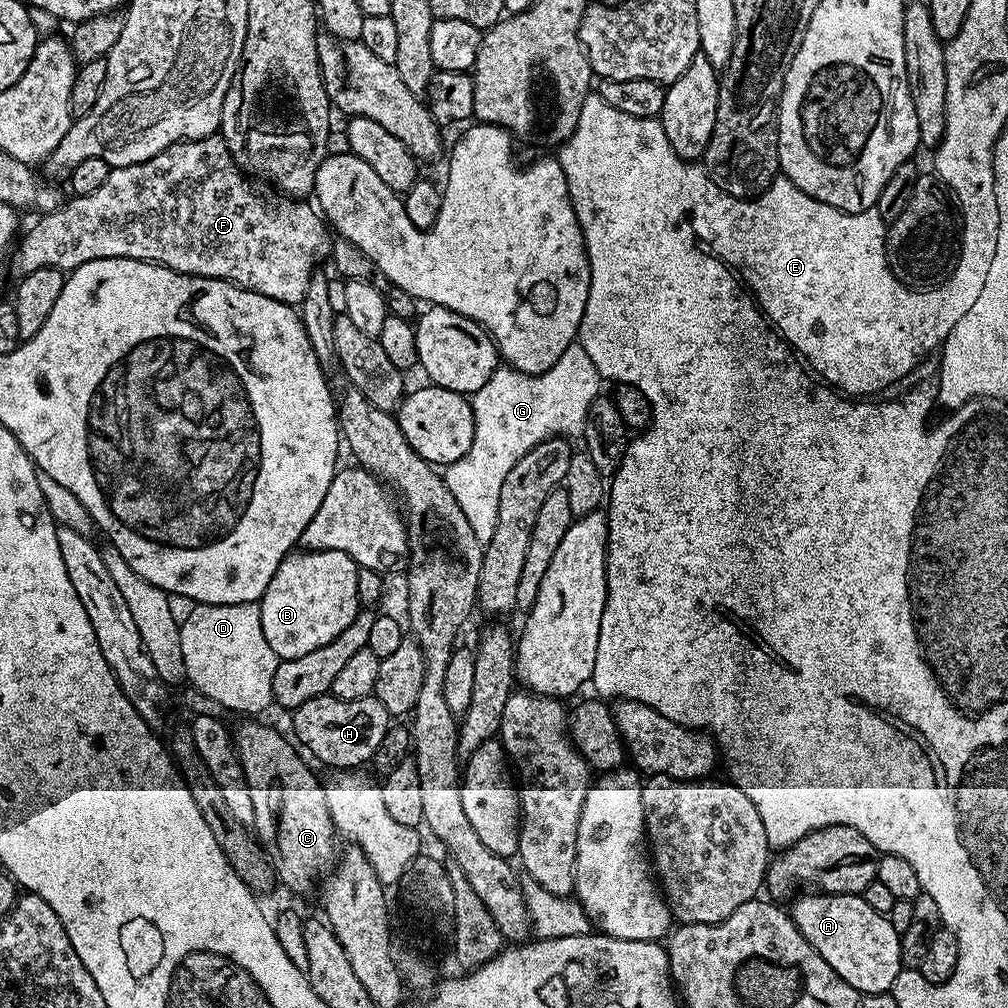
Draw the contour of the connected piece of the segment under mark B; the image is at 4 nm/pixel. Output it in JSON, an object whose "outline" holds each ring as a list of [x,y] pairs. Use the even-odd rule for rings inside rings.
{"outline":[[[296,550],[284,557],[270,586],[266,586],[258,603],[261,626],[267,642],[280,660],[298,658],[326,646],[361,612],[358,596],[359,567],[342,550],[310,552]]]}

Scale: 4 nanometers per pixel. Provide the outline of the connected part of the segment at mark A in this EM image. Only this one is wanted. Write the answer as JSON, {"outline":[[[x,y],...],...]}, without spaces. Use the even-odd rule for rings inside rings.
{"outline":[[[820,894],[815,898],[817,900],[809,908],[791,909],[790,912],[793,922],[796,923],[796,929],[804,935],[806,942],[810,942],[810,946],[814,946],[817,954],[850,986],[875,996],[891,993],[894,985],[899,981],[896,979],[899,978],[900,972],[902,973],[902,965],[901,935],[894,932],[889,917],[878,914],[878,910],[873,910],[870,902],[866,902],[863,895]]]}

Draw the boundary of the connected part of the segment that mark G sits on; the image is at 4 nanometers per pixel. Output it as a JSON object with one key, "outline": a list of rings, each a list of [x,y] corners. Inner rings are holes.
{"outline":[[[573,342],[566,350],[562,350],[562,358],[554,362],[550,370],[537,376],[519,372],[517,368],[497,367],[495,374],[482,386],[482,390],[471,393],[472,413],[474,414],[474,442],[470,442],[470,450],[458,462],[447,465],[442,475],[450,494],[462,506],[462,514],[466,514],[466,522],[470,522],[470,530],[474,530],[474,538],[480,545],[494,538],[494,526],[498,526],[498,494],[502,494],[502,482],[506,482],[506,474],[510,474],[510,466],[522,454],[526,454],[534,446],[549,438],[579,437],[584,430],[586,414],[596,397],[601,395],[602,378],[590,359],[590,354],[578,342]]]}

